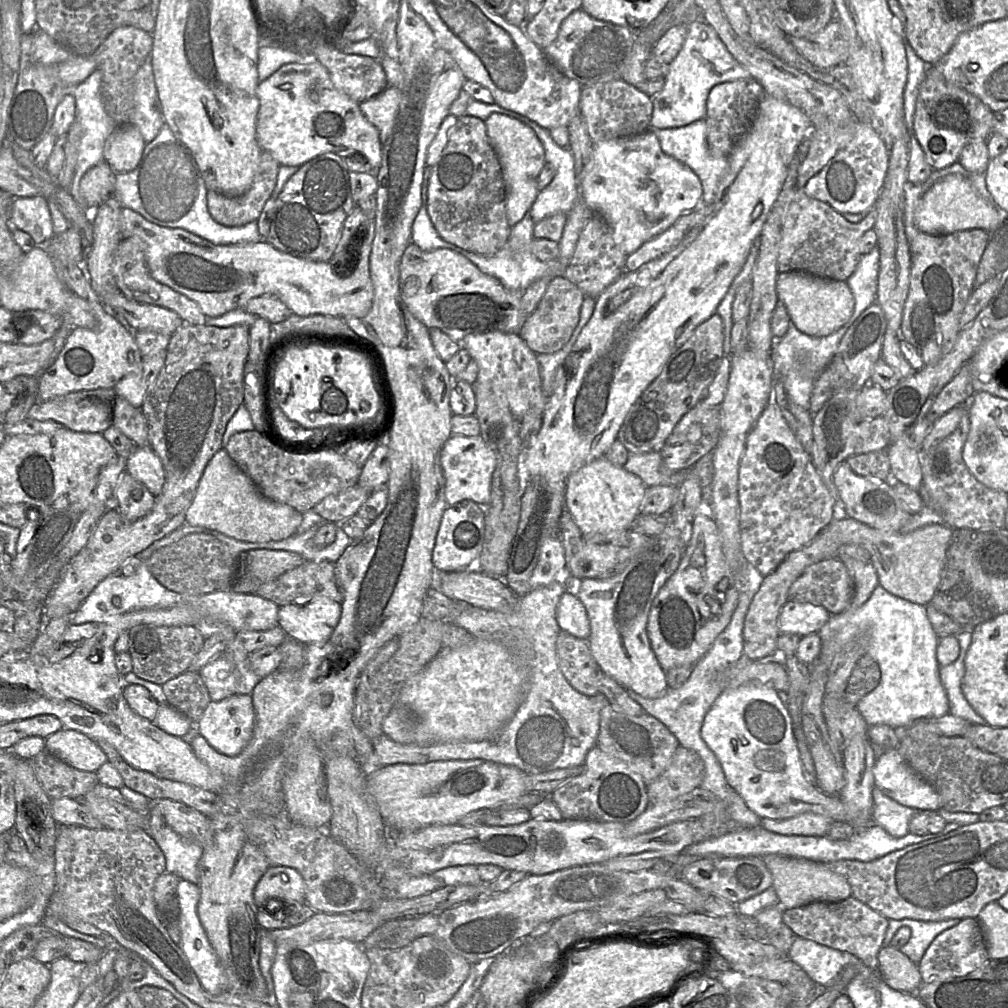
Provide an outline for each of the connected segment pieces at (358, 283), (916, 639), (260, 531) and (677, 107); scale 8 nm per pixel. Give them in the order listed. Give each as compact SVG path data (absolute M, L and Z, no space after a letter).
M123 208L121 213L122 238L137 237L141 240L151 276L158 282L196 302L208 319L243 308L250 299L261 295L278 297L292 313L300 316L324 314L341 317L364 317L371 309L374 295L369 265L375 231L375 218L368 219L364 233L356 236L356 240L352 239L347 244L346 251L348 253L340 255L341 257L332 257L333 261L329 263L294 257L277 250L266 240L242 244L215 244L181 228L169 228L154 224L128 208Z
M880 584L868 600L858 608L850 608L830 615L817 632L822 646L831 645L840 653L860 634L867 634L867 653L880 668L879 685L856 704L867 725L889 725L903 730L927 718L949 713L949 702L940 679L937 644L941 636L957 635L960 625L932 605L910 602L888 592Z
M222 448L207 464L185 519L191 526L215 530L238 540L268 542L280 541L295 534L303 514L287 504L264 497Z
M695 21L689 23L687 29L687 36L680 51L669 63L663 89L652 97L651 128L654 130L681 127L705 119L707 97L715 85L752 78L711 26Z

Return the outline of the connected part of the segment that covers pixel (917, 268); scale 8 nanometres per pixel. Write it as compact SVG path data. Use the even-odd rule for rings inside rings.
M968 229L946 235L919 232L909 243L910 278L900 336L916 348L924 365L936 364L952 349L962 329L960 316L973 292L977 269L989 240L987 231Z

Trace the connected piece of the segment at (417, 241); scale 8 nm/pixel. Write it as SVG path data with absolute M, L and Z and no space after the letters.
M431 167L424 168L422 182L422 201L421 207L412 225L411 242L423 251L432 251L438 248L447 248L449 245L444 241L435 230L427 212L428 184L431 174Z

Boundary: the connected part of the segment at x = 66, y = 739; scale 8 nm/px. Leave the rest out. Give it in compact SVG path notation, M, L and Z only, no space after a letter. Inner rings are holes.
M60 730L48 736L44 749L80 771L96 772L107 761L94 740L73 730Z

